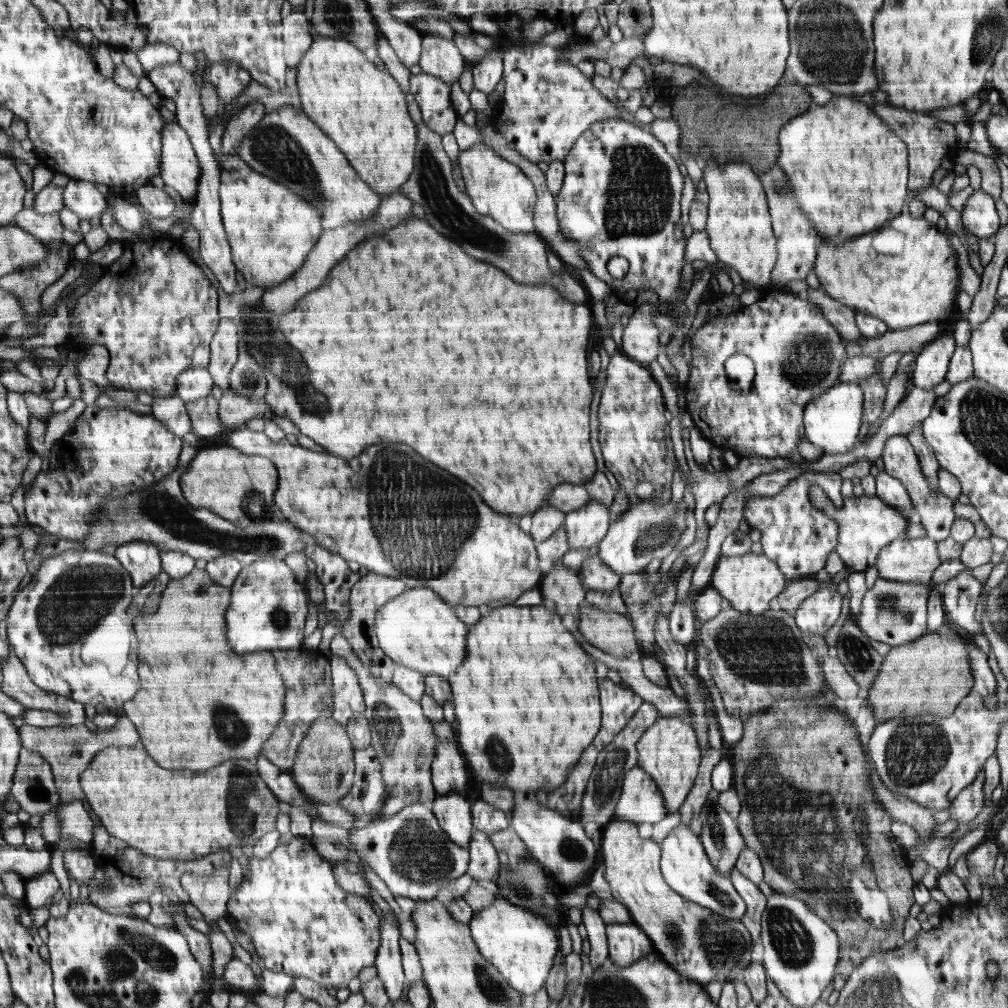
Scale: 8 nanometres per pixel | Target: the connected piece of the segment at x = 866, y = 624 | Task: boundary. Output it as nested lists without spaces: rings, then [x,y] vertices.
[[[878,577],[874,586],[864,594],[862,613],[856,624],[871,640],[884,642],[891,648],[912,642],[929,633],[927,603],[930,594],[930,587],[921,583],[894,582]]]

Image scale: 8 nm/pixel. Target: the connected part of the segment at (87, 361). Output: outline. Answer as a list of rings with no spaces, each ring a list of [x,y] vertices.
[[[102,344],[90,345],[86,348],[86,353],[77,362],[79,375],[86,380],[94,382],[98,387],[104,390],[107,387],[117,389],[110,385],[106,378],[106,370],[109,365],[109,350]]]

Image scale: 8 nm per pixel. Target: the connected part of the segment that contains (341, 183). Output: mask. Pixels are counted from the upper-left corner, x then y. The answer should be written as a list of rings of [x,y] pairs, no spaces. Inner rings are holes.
[[[279,107],[271,114],[265,114],[262,121],[255,126],[238,149],[238,156],[259,174],[287,186],[296,192],[300,198],[312,202],[320,207],[323,217],[324,232],[328,229],[339,228],[350,224],[360,224],[376,216],[382,196],[377,193],[367,182],[359,178],[358,172],[351,166],[350,160],[344,158],[344,153],[336,148],[336,144],[323,134],[323,131],[304,112],[296,112],[294,107]]]

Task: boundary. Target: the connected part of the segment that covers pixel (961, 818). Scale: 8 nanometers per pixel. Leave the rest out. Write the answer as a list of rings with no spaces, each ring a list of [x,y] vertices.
[[[980,769],[972,784],[962,789],[949,806],[950,818],[956,821],[958,826],[968,826],[970,820],[974,820],[986,806],[986,794],[984,794],[984,769]]]

